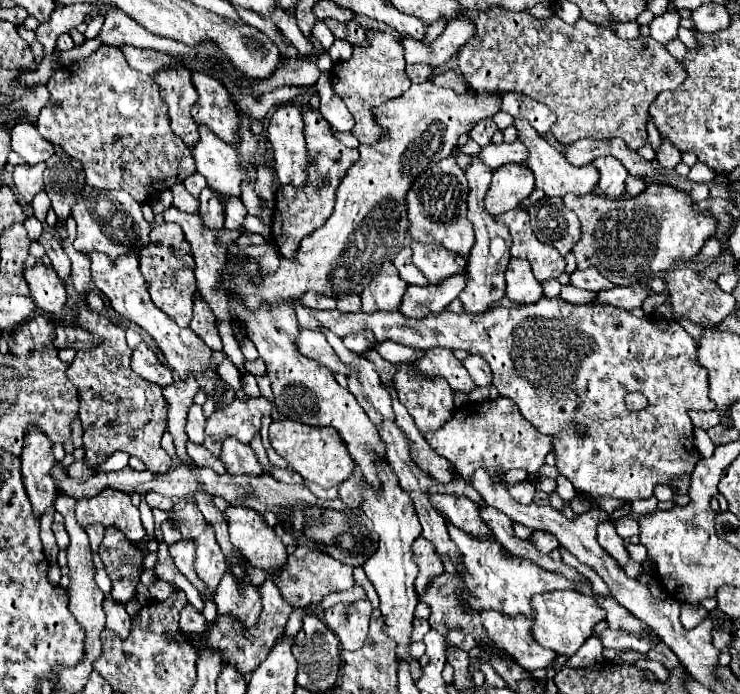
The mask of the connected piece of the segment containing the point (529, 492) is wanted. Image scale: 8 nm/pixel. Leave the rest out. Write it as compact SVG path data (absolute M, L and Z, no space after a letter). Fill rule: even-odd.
M524 480L524 482L518 482L514 486L506 486L506 488L508 488L510 496L516 502L520 502L520 504L532 504L532 498L534 498L534 492L536 492L532 480Z

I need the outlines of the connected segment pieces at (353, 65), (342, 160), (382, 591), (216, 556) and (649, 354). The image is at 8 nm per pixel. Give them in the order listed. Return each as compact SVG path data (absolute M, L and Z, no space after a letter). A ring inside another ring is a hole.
M370 32L370 46L368 48L354 48L354 54L348 62L336 62L332 68L332 82L338 96L346 102L348 110L352 112L355 124L352 134L362 144L378 142L380 128L374 122L372 108L384 104L390 98L398 98L410 88L410 78L404 72L404 50L400 42L392 34L384 32Z
M302 102L300 110L304 116L304 136L310 154L310 166L306 168L306 186L302 188L282 186L276 194L276 206L272 218L272 238L274 244L278 246L278 252L284 258L294 258L294 254L298 254L298 246L302 238L310 236L314 230L324 226L324 222L334 210L336 188L340 186L346 170L358 160L358 150L344 146L334 136L330 124L318 114L316 108L310 108L310 104Z
M378 458L376 462L376 474L382 482L380 492L376 492L370 482L364 482L362 488L362 510L364 514L374 522L374 530L380 536L378 550L364 562L364 572L368 580L374 584L378 596L380 596L380 610L386 616L386 632L392 640L396 640L396 656L398 660L408 660L412 666L412 678L420 678L420 664L408 654L410 646L410 630L412 630L412 618L414 618L414 606L418 604L418 596L414 590L414 578L418 574L418 566L412 560L412 542L420 536L422 526L418 522L414 502L398 484L398 476L394 474L392 466L386 458Z
M210 524L198 538L194 538L194 546L196 546L194 570L206 582L208 592L214 592L228 566L226 566L222 550L214 538L214 530L210 530Z
M560 296L556 298L540 298L536 304L532 306L512 306L512 308L494 308L494 310L488 310L486 314L454 314L454 312L442 312L442 314L430 314L422 320L412 320L412 318L402 318L400 312L374 312L374 314L364 314L362 310L360 312L354 312L354 314L344 314L340 310L326 310L326 312L318 312L318 310L308 310L304 306L294 306L296 314L298 314L298 322L300 326L304 328L310 328L310 330L318 330L318 328L328 328L332 330L338 338L344 338L346 334L352 334L352 332L362 332L362 330L370 330L374 332L376 340L378 342L384 342L384 340L392 340L392 342L398 342L398 344L404 344L404 346L412 346L412 348L460 348L460 350L468 350L470 354L476 354L480 358L484 358L492 370L492 386L498 390L500 396L508 396L510 400L514 400L514 404L518 406L520 414L536 426L538 432L542 434L552 434L554 436L554 454L556 454L556 468L560 470L562 476L566 476L574 488L580 492L580 494L586 494L590 498L604 498L604 496L612 496L612 498L618 498L618 500L624 500L624 502L632 502L632 500L640 500L640 498L650 498L654 496L654 488L658 484L670 484L670 480L676 480L676 478L682 478L682 476L690 476L698 458L700 452L696 450L694 446L694 426L688 418L688 412L690 410L714 410L714 402L708 398L708 374L706 370L702 370L702 366L698 366L698 342L692 340L686 330L676 322L676 320L668 320L668 318L660 318L660 316L644 316L644 318L636 318L632 312L626 312L626 310L618 310L616 306L610 306L610 304L586 304L586 306L580 306L580 304L572 304L572 302L566 302L562 300ZM628 392L640 392L648 398L648 406L640 412L630 412L626 410L626 404L624 404L624 396ZM570 424L582 424L586 426L586 436L578 436L576 430L570 426Z

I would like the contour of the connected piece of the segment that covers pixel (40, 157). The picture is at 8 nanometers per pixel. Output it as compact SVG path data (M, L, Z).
M16 124L12 128L12 150L16 154L20 154L28 164L38 164L48 160L50 156L56 154L54 144L50 144L48 140L44 140L36 126L32 124Z

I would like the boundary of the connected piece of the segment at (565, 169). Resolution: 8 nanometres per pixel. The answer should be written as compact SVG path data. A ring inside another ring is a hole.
M516 120L514 124L520 132L520 142L524 142L530 150L530 156L528 156L528 168L532 170L534 178L536 178L536 188L544 190L546 196L566 196L566 194L574 194L574 196L586 196L586 194L592 194L594 188L598 186L598 172L592 164L586 164L586 166L572 166L562 154L558 148L550 146L526 120Z

